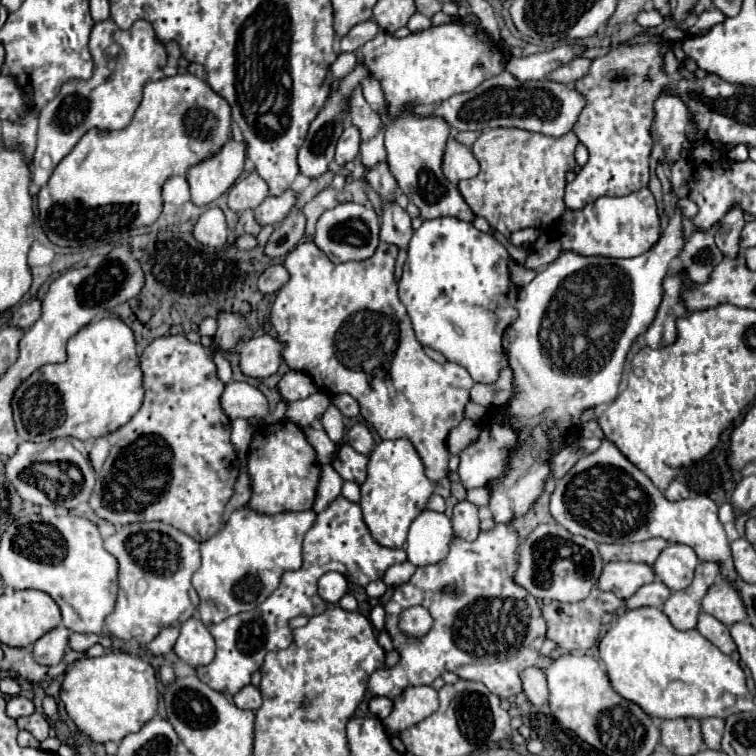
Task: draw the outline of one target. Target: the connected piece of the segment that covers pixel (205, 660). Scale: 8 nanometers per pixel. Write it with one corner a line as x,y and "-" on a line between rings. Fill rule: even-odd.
190,618
180,628
180,636
174,644
174,652
192,668
202,668
214,660
216,644
208,628
198,618

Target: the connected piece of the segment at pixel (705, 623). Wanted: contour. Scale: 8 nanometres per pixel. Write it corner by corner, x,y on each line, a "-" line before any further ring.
702,612
698,616
698,632
708,638
716,648
720,648
724,654
732,654
736,650
736,644
730,636
730,628
726,624
722,624
720,620
716,620
714,616

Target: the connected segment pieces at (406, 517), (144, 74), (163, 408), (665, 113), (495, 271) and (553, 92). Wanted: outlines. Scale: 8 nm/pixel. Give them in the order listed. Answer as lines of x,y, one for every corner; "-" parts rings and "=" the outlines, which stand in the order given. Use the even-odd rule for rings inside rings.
382,440
370,454
368,478
362,484
362,514
372,538
386,548
402,548
412,520
432,496
432,482
424,474
424,462
410,440
=
112,18
96,22
90,34
90,54
94,60
92,78
68,80
60,88
58,96
50,100
40,112
38,146
34,152
34,160
30,164
32,182
36,186
44,186
48,182
52,170
78,144
86,130
126,128
132,122
136,108
140,106
144,84
158,68
166,66
164,44
156,38
152,24
146,20
136,20
128,30
118,28
118,24
=
184,334
156,338
142,352
140,366
146,390
142,408
122,428
96,438
90,448
90,462
98,478
88,502
100,518
112,524
124,526
132,522
164,520
194,540
204,542
224,528
222,514
234,494
238,478
238,458
230,442
232,426
220,406
224,384
216,376
210,350
190,342
=
664,90
654,102
656,112
656,130
666,152
666,160
674,162
680,156
680,150
686,142
688,128
688,106
676,94
=
452,218
424,220
410,240
404,274
398,286
398,296
408,310
416,338
422,344
442,352
448,360
464,366
474,382
482,384
494,384
500,376
500,370
508,366
508,356
502,348
502,336
504,330
518,318
518,286
510,278
508,260
510,254
506,246
502,246
494,236
476,230
472,222
=
508,70
486,80
472,92
456,94
440,104
434,112
442,116
450,126
458,130
484,130
498,126
514,126
530,132
540,132
552,138
560,138
572,132
580,112
586,106
586,98
572,86
564,82
554,82
550,78
520,82

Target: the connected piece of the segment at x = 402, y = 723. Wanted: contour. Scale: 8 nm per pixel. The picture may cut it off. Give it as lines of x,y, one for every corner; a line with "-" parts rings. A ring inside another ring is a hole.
432,686
406,688
396,700
394,710
388,718
382,720
388,734
400,734
406,728
412,728
426,716
438,710
438,692

